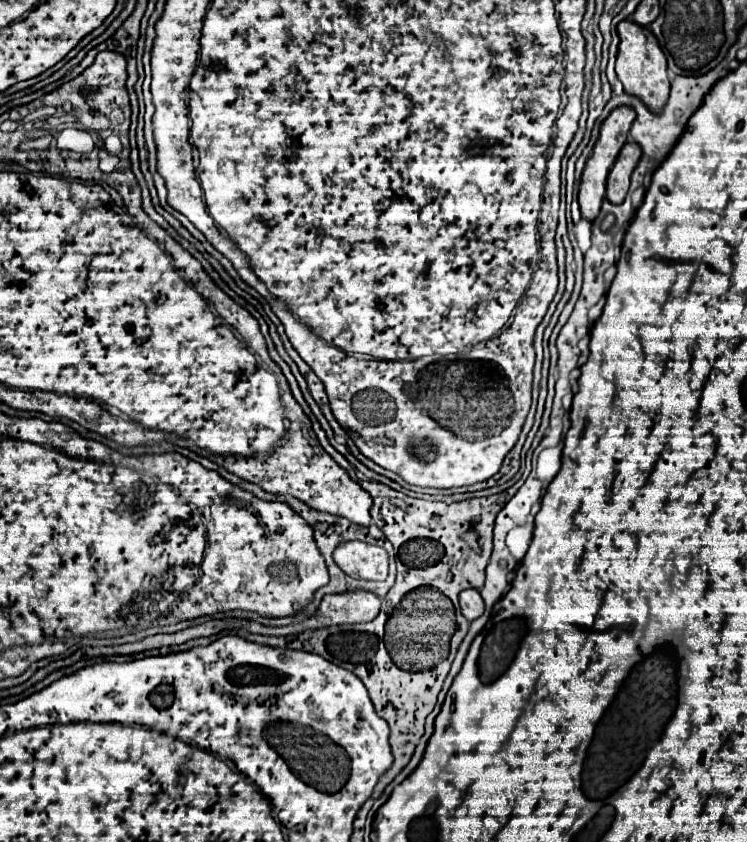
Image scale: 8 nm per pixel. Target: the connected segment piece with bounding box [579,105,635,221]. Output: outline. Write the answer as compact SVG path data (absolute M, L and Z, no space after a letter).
M621 105L621 107L615 107L609 117L601 123L601 129L599 129L599 139L593 147L593 153L591 157L587 159L585 163L585 169L583 169L583 175L581 175L581 181L579 181L579 207L581 207L581 213L593 221L601 209L601 201L605 197L605 181L607 181L607 173L609 169L613 167L621 147L625 145L627 141L627 133L631 129L631 123L633 123L633 109L629 109L629 105Z

